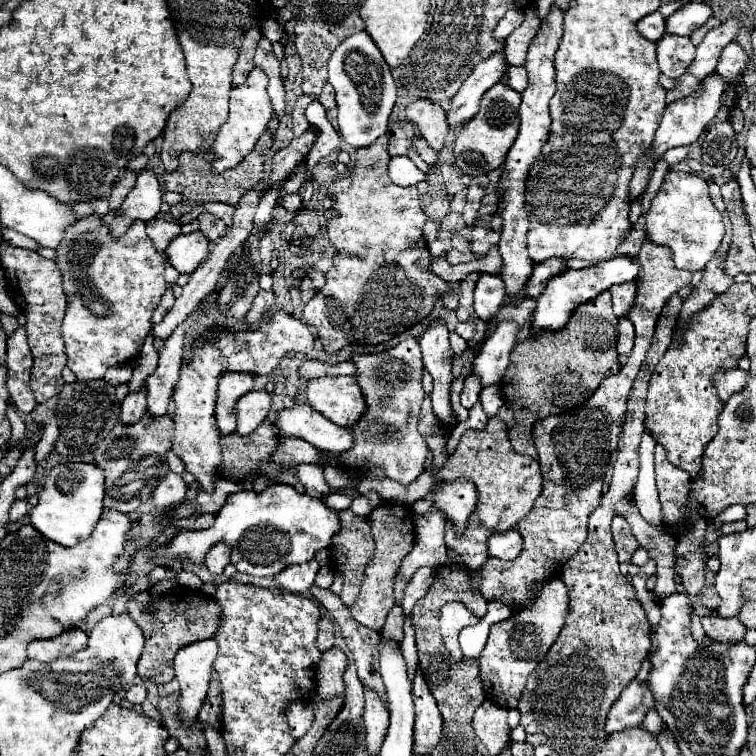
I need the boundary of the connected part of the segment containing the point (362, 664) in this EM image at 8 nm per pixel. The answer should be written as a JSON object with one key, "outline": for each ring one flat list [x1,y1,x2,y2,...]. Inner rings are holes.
{"outline":[[314,585,310,589,310,593,314,595,314,599,318,603,322,603,330,611,330,617,340,627,340,635,346,639,346,645,352,651,362,685,374,689,382,697,382,701,386,703,384,683,382,683,382,677,378,671,378,657,380,657,378,637,380,635,368,627,358,625,356,619,350,615,350,609,344,607,340,597,334,595,330,589,322,589,322,587]]}

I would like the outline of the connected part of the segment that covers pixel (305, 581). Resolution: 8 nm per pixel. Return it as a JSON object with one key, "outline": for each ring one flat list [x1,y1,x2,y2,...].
{"outline":[[306,561,304,565,292,565,292,569,284,569,284,573,278,573,274,579,284,591,292,593,306,593,314,585,314,577,318,573,320,565,318,561]]}

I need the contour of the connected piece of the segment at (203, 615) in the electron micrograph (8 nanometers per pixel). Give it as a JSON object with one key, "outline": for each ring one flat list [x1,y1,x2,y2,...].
{"outline":[[184,585,172,587,168,593,160,595,154,601,150,599,148,591,142,591,126,603,126,611,136,621,136,625,140,625,144,639,146,639,146,645,138,659,138,675,140,679,154,681,154,683,172,681,174,679,172,663,174,663,174,655,178,653,178,649,190,643,214,637,220,627,220,615,222,615,222,607,216,605,212,597,208,597,200,589,190,589]]}

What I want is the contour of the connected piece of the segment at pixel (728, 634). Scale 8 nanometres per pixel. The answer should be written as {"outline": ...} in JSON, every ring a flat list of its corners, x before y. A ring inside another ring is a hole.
{"outline":[[710,611,702,617,702,627,706,635,714,641,742,641,744,639,744,625,738,617,720,617,716,611]]}

